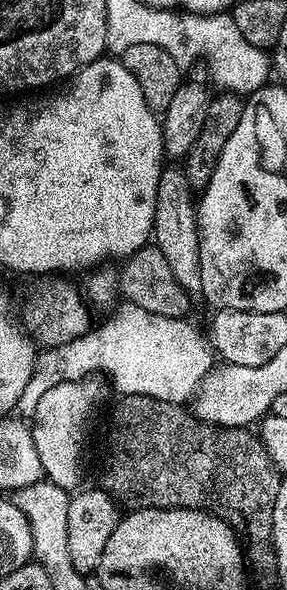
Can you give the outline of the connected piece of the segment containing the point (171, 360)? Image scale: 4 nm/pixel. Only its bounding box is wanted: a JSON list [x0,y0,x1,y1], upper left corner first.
[16,303,214,411]

